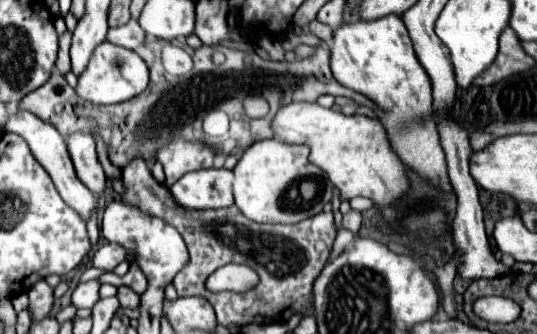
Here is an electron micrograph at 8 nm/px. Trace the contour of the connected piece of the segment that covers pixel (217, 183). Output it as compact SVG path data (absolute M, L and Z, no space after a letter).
M205 168L205 170L187 172L171 186L171 192L175 200L185 208L193 210L225 208L233 204L231 182L233 182L231 170Z

